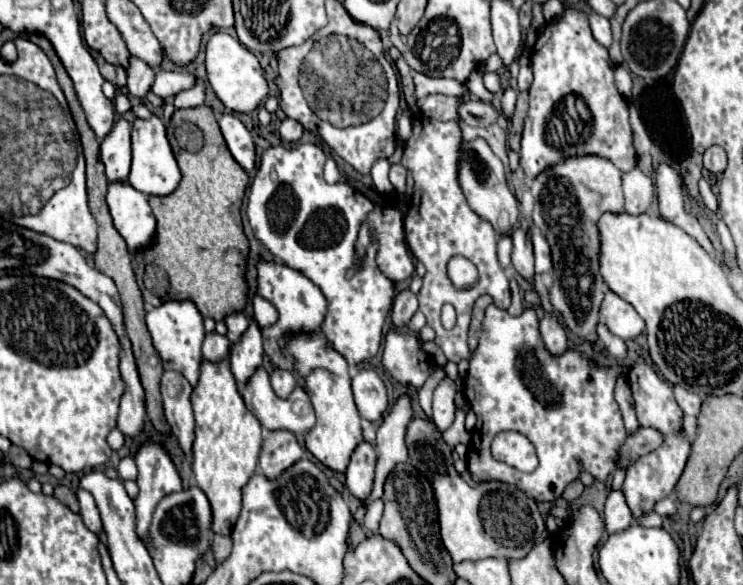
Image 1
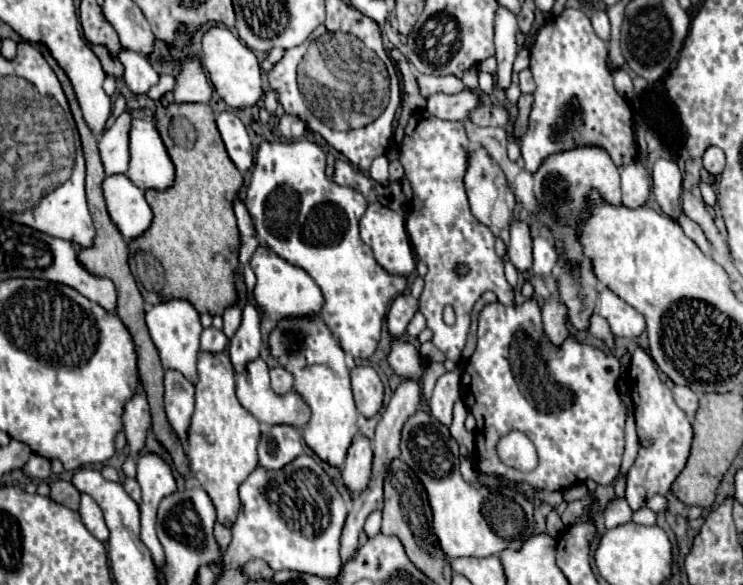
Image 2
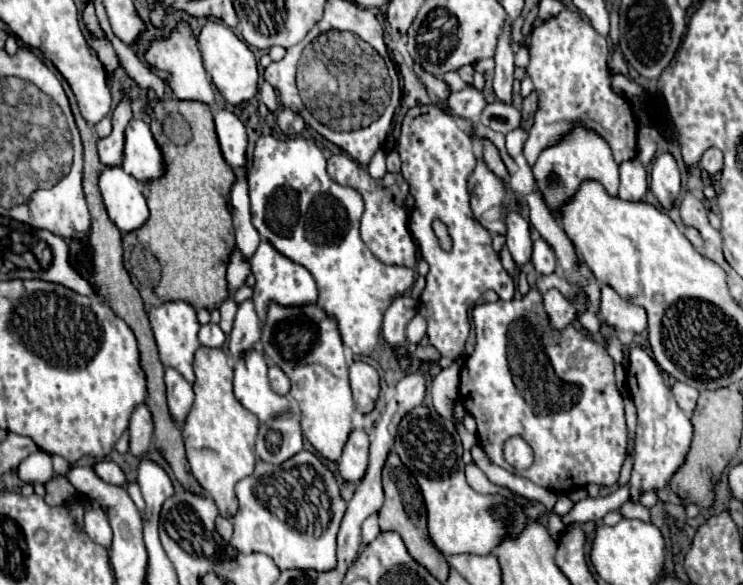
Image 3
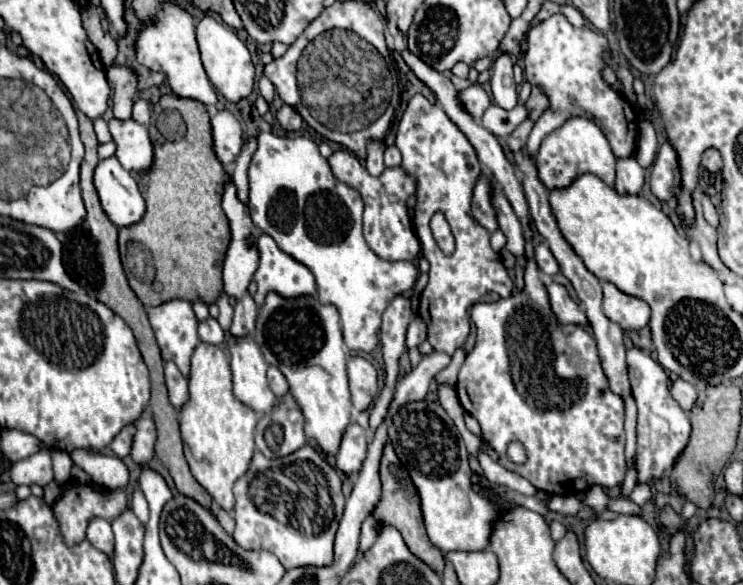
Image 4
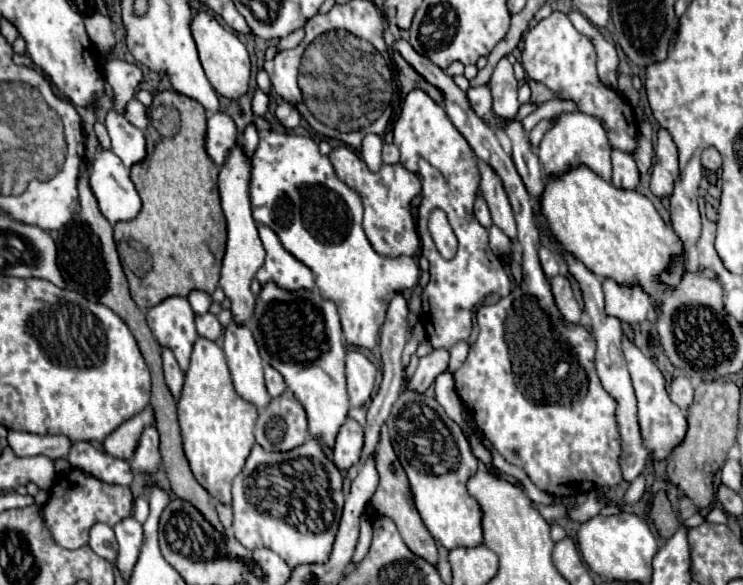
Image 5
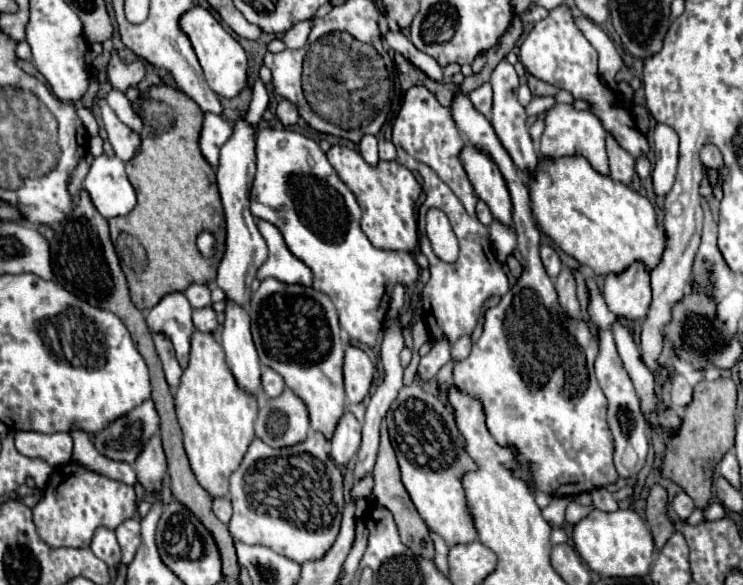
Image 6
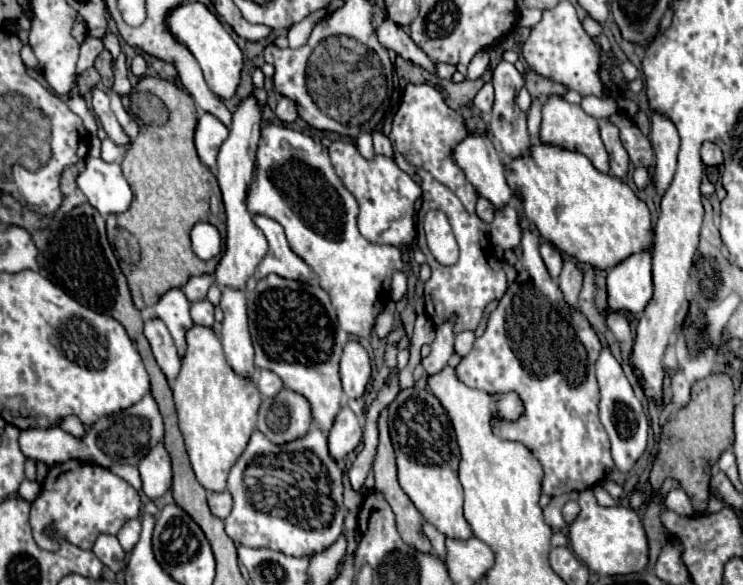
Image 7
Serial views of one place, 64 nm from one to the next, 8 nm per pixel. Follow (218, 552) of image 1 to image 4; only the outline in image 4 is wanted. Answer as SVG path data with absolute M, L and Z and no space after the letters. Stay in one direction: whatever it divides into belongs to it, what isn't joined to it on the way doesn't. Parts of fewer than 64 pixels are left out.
M216 508L216 518L218 518L220 526L222 526L228 534L232 534L232 530L234 530L234 518L232 518L232 514L226 512L224 508Z

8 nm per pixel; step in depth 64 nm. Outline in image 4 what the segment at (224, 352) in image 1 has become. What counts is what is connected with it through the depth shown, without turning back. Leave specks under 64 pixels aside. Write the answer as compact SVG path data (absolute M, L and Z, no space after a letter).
M208 318L208 320L200 322L198 324L198 334L200 334L200 340L208 342L208 344L224 342L224 330L220 328L220 324L214 318Z

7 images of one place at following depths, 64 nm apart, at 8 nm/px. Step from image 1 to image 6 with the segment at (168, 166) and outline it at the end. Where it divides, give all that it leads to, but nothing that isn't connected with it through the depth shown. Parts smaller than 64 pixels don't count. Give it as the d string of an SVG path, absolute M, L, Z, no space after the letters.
M98 98L96 100L102 112L102 120L104 120L104 128L108 132L108 140L116 152L116 156L120 156L122 160L130 160L136 150L140 148L140 136L134 134L132 130L128 130L118 118L116 114L110 110L106 98Z

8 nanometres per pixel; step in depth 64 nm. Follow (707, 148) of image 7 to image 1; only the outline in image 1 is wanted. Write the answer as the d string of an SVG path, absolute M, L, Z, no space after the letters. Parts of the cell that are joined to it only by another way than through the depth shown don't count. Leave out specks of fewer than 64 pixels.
M710 146L704 152L704 168L712 174L720 174L726 168L726 152L720 146Z

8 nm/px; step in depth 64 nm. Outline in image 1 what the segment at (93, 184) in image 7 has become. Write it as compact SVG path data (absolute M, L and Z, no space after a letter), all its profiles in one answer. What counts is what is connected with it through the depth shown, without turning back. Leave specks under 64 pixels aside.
M110 182L106 202L114 226L126 240L130 252L144 248L144 244L152 244L156 220L150 210L148 198L142 192L132 188L128 182Z

